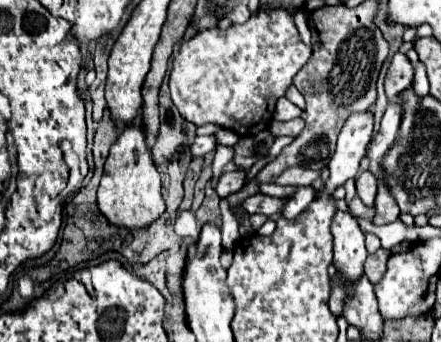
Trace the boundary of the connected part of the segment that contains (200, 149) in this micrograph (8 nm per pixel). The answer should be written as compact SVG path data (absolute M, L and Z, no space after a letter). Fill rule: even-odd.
M208 135L208 137L196 137L192 147L190 147L192 157L204 157L204 155L208 155L214 149L216 149L216 141L214 141L212 135Z

